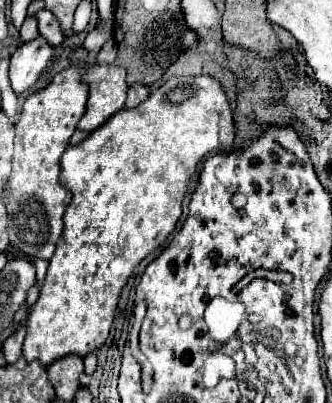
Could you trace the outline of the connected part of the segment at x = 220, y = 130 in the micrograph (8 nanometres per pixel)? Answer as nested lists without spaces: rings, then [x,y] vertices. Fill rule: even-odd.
[[[203,74],[167,80],[143,104],[133,110],[113,114],[81,144],[65,150],[61,158],[61,182],[73,192],[73,198],[65,210],[65,228],[57,242],[57,250],[49,260],[45,278],[45,284],[53,284],[53,288],[43,286],[29,312],[29,328],[23,342],[23,356],[27,362],[39,360],[47,366],[67,354],[87,356],[105,344],[115,318],[119,294],[135,266],[147,254],[157,250],[175,230],[183,212],[181,204],[187,186],[191,176],[197,172],[201,158],[205,158],[207,152],[229,152],[233,148],[235,130],[233,110],[221,82]],[[183,92],[193,94],[187,100],[175,100]]]

